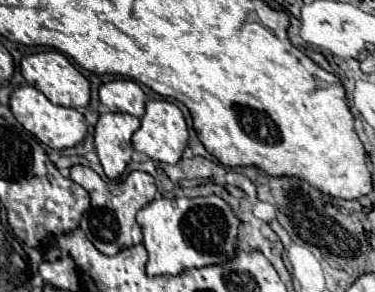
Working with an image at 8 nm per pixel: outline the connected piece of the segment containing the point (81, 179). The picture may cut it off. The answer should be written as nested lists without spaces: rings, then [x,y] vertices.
[[[77,164],[77,166],[71,166],[71,180],[77,182],[79,186],[83,186],[83,188],[89,192],[89,196],[91,196],[91,208],[83,214],[83,220],[79,222],[79,228],[83,230],[83,234],[87,236],[87,240],[89,240],[101,254],[111,256],[111,254],[117,254],[119,250],[129,248],[129,246],[133,246],[133,244],[139,244],[139,242],[143,240],[141,228],[139,228],[139,224],[135,222],[135,214],[137,214],[137,210],[141,210],[145,204],[149,204],[149,202],[153,200],[153,196],[155,196],[155,180],[153,180],[147,172],[135,170],[135,172],[131,172],[125,180],[119,180],[119,184],[115,184],[115,182],[105,182],[105,180],[103,180],[95,170],[91,170],[89,166]]]

